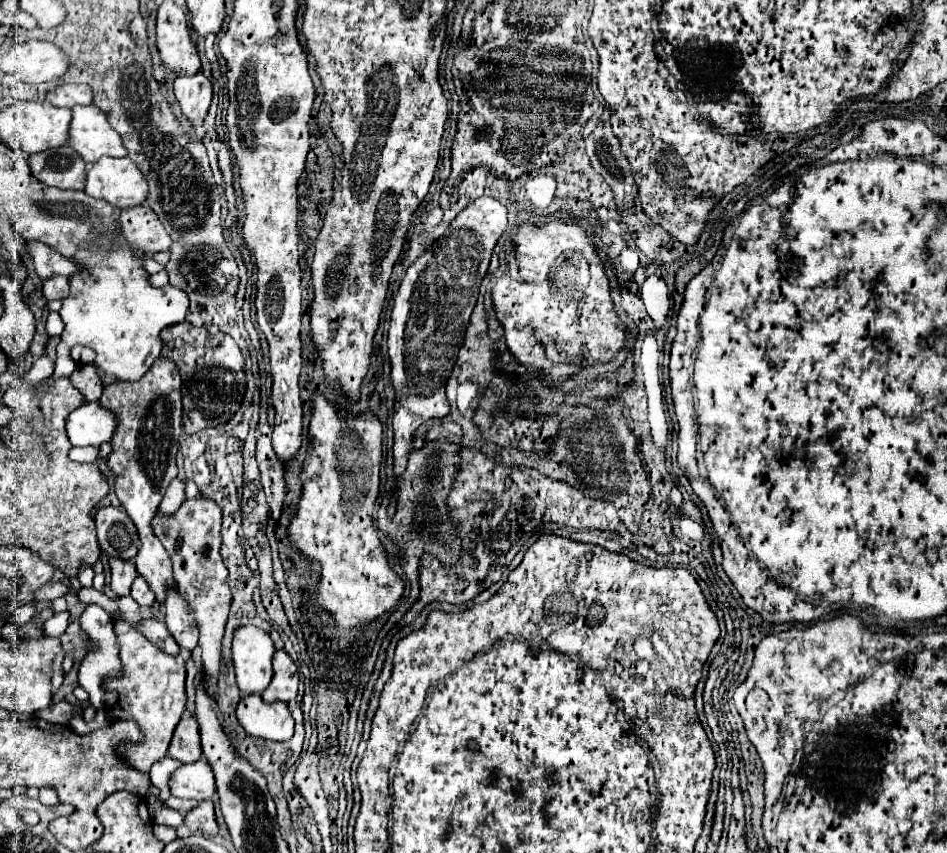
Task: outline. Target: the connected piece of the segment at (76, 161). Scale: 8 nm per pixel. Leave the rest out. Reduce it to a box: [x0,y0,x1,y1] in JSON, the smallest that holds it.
[30,145,86,191]

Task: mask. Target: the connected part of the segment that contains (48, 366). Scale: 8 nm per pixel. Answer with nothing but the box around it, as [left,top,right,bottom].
[26,351,54,383]

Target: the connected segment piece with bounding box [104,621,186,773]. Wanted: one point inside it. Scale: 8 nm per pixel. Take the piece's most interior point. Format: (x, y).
(151, 691)

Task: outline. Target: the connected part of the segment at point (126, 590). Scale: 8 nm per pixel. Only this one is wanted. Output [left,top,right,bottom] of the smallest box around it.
[110,559,138,597]

